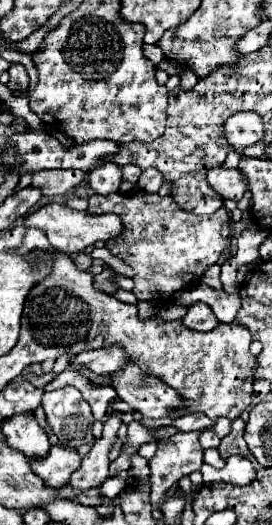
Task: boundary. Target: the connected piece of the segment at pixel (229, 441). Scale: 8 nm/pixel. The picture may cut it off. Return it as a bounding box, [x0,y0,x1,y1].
[218,418,252,460]

